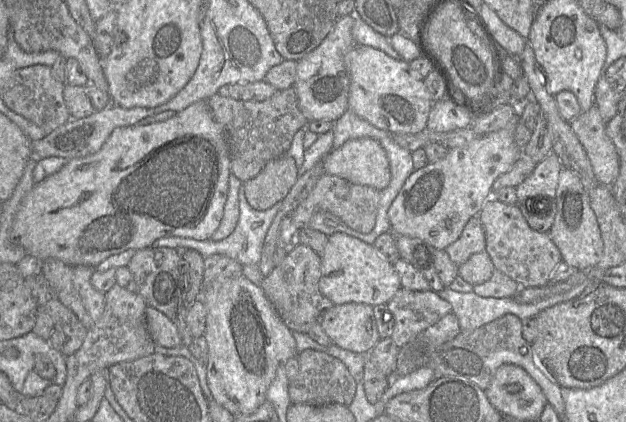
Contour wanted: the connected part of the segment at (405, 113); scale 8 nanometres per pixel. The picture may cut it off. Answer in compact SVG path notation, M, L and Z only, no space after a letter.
M355 44L345 56L345 65L350 79L348 108L357 116L389 133L416 133L426 127L434 102L424 84L424 78L410 68L409 62L393 59L371 46Z

